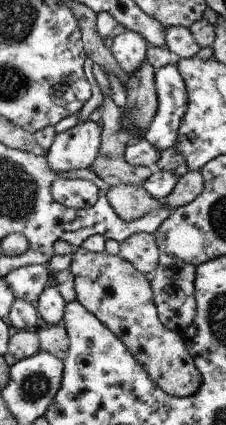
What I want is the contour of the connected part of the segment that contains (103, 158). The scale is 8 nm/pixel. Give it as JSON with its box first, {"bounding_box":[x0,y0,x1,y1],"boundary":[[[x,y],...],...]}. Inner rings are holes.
{"bounding_box":[88,63,153,186],"boundary":[[[93,63],[92,71],[103,94],[103,103],[100,107],[102,112],[103,130],[101,133],[101,144],[99,147],[98,155],[88,169],[92,170],[98,176],[98,179],[102,179],[102,181],[107,183],[109,186],[120,184],[142,186],[148,177],[150,177],[150,174],[153,172],[153,168],[148,166],[134,167],[124,159],[124,153],[126,151],[127,144],[122,139],[122,108],[114,104],[112,99],[112,91],[110,89],[110,83],[105,71],[100,67],[100,65],[98,65],[98,63]]]}

